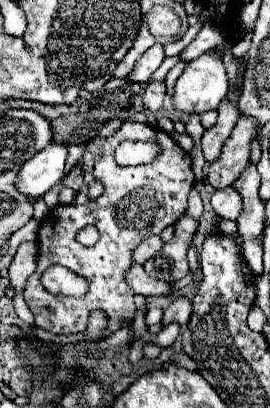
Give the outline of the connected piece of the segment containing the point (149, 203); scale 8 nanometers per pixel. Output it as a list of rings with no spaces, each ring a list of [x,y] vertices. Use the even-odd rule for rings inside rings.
[[[134,121],[124,123],[112,137],[92,139],[84,151],[82,167],[84,167],[84,185],[78,191],[74,203],[50,209],[40,223],[38,267],[26,281],[24,301],[34,313],[36,325],[56,335],[84,333],[88,315],[94,309],[102,309],[108,313],[110,319],[108,331],[104,335],[108,337],[110,333],[134,321],[136,313],[134,291],[124,281],[124,273],[132,263],[132,251],[136,249],[136,245],[140,245],[140,241],[144,241],[150,235],[162,233],[162,229],[174,225],[184,215],[188,207],[186,205],[188,193],[194,187],[194,173],[190,155],[182,151],[170,135],[158,131],[156,127]],[[126,139],[152,141],[160,147],[160,153],[150,163],[136,167],[120,167],[114,161],[114,151]],[[92,183],[102,183],[104,187],[104,193],[96,199],[88,197],[88,189]],[[84,225],[96,225],[100,231],[100,241],[94,247],[84,247],[74,239]],[[52,265],[64,265],[70,271],[84,275],[90,285],[88,295],[76,299],[48,293],[40,283],[40,275]]]

